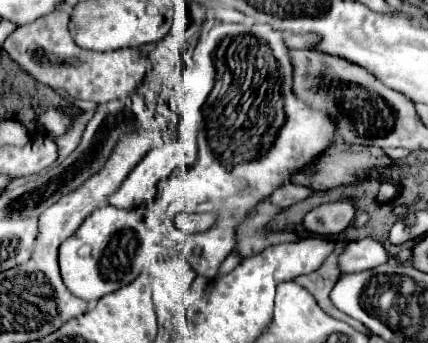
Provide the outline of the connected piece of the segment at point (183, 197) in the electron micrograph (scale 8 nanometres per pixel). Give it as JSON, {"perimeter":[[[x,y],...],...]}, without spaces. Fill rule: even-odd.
{"perimeter":[[[220,23],[202,35],[196,47],[200,63],[210,67],[210,89],[202,103],[202,127],[198,131],[200,159],[196,167],[182,171],[180,175],[166,177],[158,181],[158,195],[146,205],[130,209],[116,209],[114,205],[104,205],[84,219],[84,223],[70,235],[58,249],[58,265],[64,285],[76,297],[94,305],[100,297],[128,285],[138,277],[138,273],[148,267],[154,259],[186,253],[188,261],[198,275],[214,279],[220,263],[236,247],[236,225],[246,217],[246,213],[260,201],[266,201],[274,189],[284,185],[300,169],[316,161],[330,145],[338,141],[336,125],[312,105],[300,101],[292,91],[294,67],[290,59],[290,49],[284,43],[284,33],[274,31],[268,25],[248,25],[248,23]],[[194,205],[202,211],[216,215],[216,223],[202,233],[186,235],[174,225],[174,215]]]}

